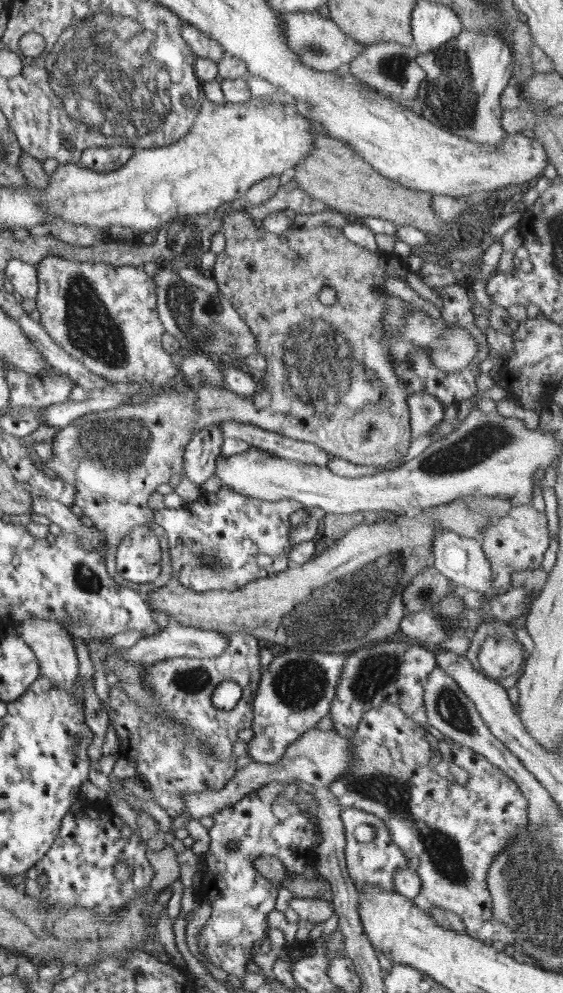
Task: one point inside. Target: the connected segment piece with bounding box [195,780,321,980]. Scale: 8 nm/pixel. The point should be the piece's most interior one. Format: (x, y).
(267, 821)

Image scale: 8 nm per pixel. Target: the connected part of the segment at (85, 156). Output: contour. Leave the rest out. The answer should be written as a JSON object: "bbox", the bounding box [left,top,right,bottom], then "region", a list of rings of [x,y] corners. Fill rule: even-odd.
{"bbox":[79,142,136,171],"region":[[[101,142],[94,147],[81,151],[79,164],[83,168],[95,171],[113,171],[124,166],[125,162],[133,156],[136,148],[113,146],[104,147]]]}

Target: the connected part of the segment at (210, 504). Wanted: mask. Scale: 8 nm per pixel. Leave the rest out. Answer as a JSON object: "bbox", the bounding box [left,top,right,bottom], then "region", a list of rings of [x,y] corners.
{"bbox":[152,485,303,593],"region":[[[221,485],[216,493],[203,493],[190,505],[184,504],[177,509],[164,507],[153,512],[152,522],[160,526],[167,537],[171,575],[185,589],[203,593],[206,591],[235,591],[257,579],[266,578],[285,571],[289,566],[288,542],[290,516],[303,508],[293,499],[279,499],[277,502],[246,497]]]}

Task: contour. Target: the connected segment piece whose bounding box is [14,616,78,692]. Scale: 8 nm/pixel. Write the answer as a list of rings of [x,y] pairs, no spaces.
[[[30,616],[19,627],[15,627],[15,634],[29,646],[30,651],[35,655],[39,665],[40,676],[46,678],[52,686],[64,692],[72,692],[76,685],[77,675],[77,657],[75,657],[72,638],[64,632],[64,628],[53,619],[45,620]]]

